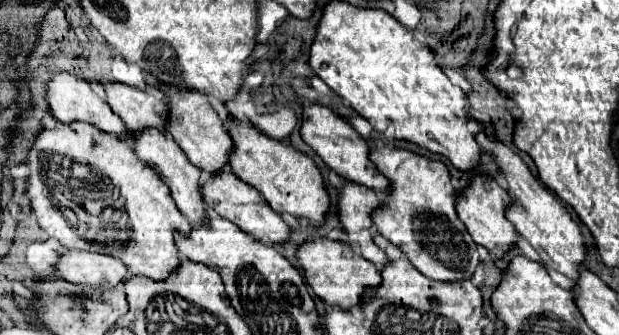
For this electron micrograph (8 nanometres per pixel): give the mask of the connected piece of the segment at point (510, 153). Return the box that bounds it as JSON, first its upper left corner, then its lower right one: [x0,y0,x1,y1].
[476,133,586,281]

